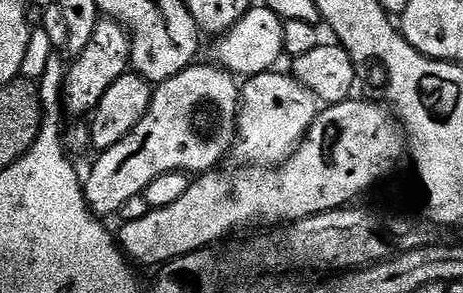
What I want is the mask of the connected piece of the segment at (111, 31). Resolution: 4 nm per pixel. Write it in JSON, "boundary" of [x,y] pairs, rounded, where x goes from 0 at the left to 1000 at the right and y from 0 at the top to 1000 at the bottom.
{"boundary":[[[216,65],[210,102],[201,102],[201,130],[184,171],[175,171],[151,208],[145,259],[136,273],[136,348],[147,399],[179,403],[203,382],[205,369],[227,331],[227,314],[257,266],[279,246],[283,215],[283,126],[272,96],[253,68]]]}

